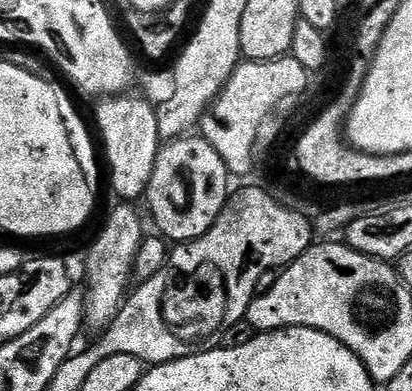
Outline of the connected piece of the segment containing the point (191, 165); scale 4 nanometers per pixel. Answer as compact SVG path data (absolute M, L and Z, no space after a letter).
M186 135L166 142L158 150L155 171L145 196L158 227L156 230L174 244L185 244L205 235L225 209L229 198L227 181L230 179L231 174L223 159L204 137Z

